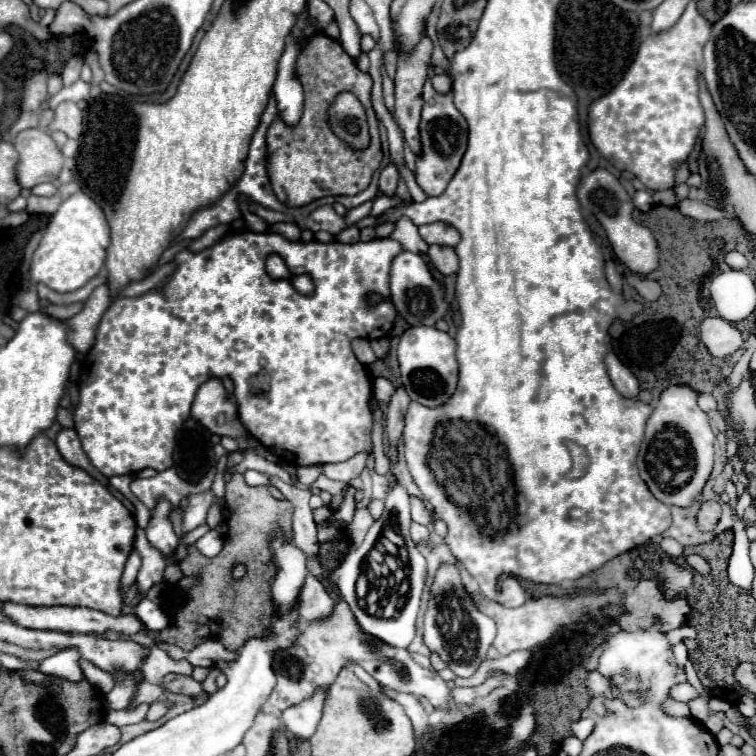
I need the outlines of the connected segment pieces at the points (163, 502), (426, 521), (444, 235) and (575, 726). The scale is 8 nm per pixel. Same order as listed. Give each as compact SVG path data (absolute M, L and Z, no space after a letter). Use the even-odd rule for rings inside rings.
M160 499L158 505L150 511L150 523L146 527L148 541L160 549L164 555L172 555L178 547L178 535L174 533L174 525L170 521L174 505L168 503L168 499Z
M412 497L412 521L420 523L420 525L430 525L432 523L432 515L428 513L428 509L424 507L424 503L416 497Z
M428 223L428 225L420 225L420 237L428 243L428 245L442 245L442 247L454 247L460 241L460 235L454 227L446 225L446 223Z
M592 717L580 719L580 721L572 723L572 733L574 733L580 741L584 741L584 739L592 733L592 727L594 727L594 719L592 719Z

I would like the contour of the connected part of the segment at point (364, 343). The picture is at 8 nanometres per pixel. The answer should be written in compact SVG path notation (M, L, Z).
M354 339L354 341L352 341L352 349L354 349L356 359L358 359L362 365L372 365L372 363L376 361L376 355L374 355L374 351L370 349L368 339Z

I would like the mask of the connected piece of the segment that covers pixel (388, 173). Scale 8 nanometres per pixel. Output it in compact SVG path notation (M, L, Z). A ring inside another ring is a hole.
M390 163L390 165L380 173L378 195L388 195L388 197L392 197L394 191L396 191L396 183L398 183L398 169L394 167L394 163Z

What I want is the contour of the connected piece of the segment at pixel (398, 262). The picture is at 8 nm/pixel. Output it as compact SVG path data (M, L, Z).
M402 251L394 257L390 269L390 291L392 291L392 303L410 325L434 325L446 313L444 291L432 277L426 261L416 253Z

